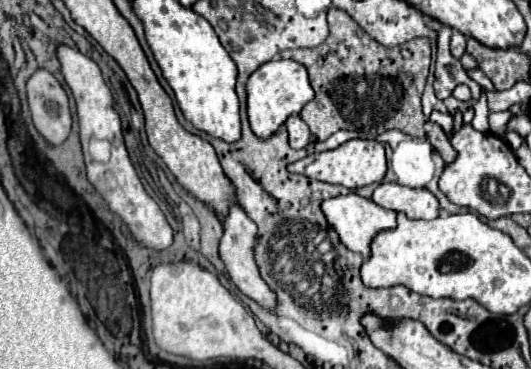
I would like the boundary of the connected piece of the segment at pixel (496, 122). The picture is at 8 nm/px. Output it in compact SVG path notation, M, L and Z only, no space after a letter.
M500 111L500 113L490 113L488 115L488 123L490 123L490 131L494 133L494 135L498 135L498 137L504 137L506 135L506 125L508 125L508 121L512 119L514 115L510 113L510 111Z

